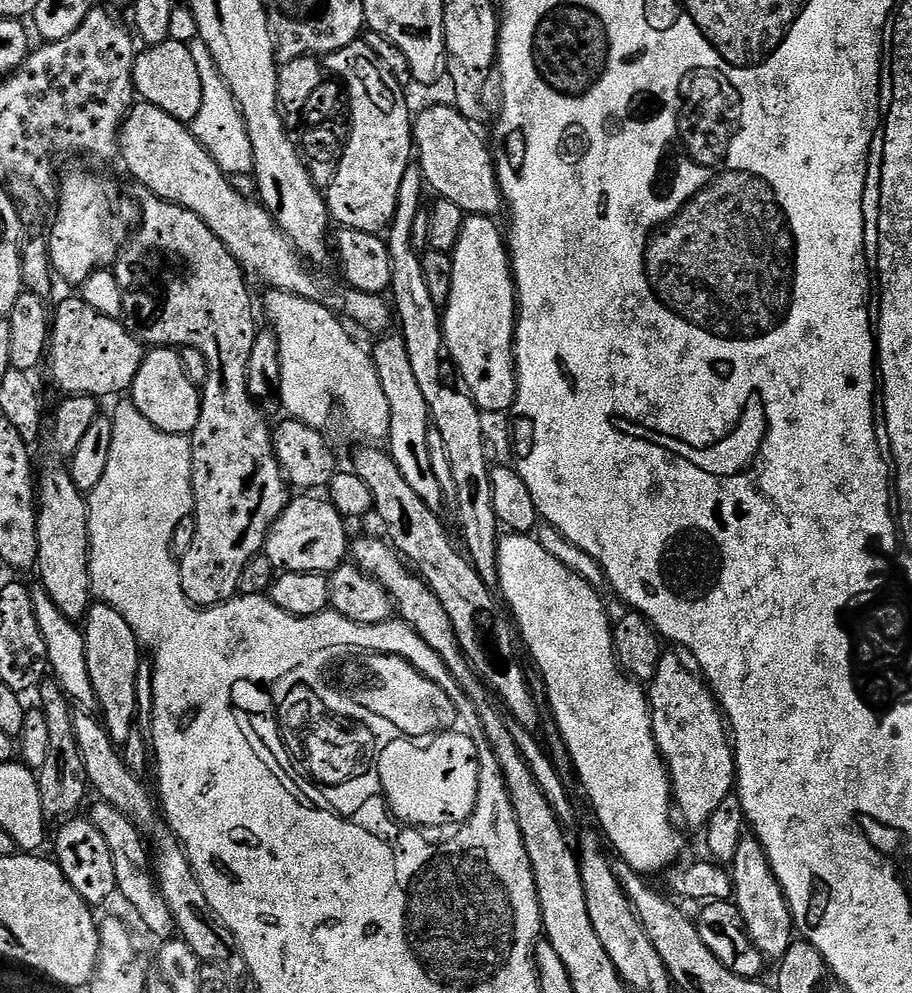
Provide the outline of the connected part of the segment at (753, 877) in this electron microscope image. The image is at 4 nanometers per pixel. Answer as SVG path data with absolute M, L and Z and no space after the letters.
M745 834L741 837L738 854L734 854L734 862L730 865L730 875L731 903L736 905L738 914L746 926L746 934L750 934L750 942L759 950L765 961L778 962L784 957L794 939L792 912L788 909L778 878L774 878L764 847L758 843L755 836Z

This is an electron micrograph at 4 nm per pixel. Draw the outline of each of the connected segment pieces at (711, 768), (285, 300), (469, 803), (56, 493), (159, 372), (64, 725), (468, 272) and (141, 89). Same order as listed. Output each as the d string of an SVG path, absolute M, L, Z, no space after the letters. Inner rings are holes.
M661 655L656 676L647 685L646 695L656 749L672 781L675 815L685 829L700 830L707 825L710 814L718 810L722 798L733 795L736 753L732 750L724 713L716 703L712 689L689 668L684 668L676 656Z
M275 290L267 293L264 308L268 311L271 331L275 332L280 343L280 383L278 385L278 400L285 408L287 415L293 420L310 428L326 429L332 420L336 408L344 419L344 424L356 436L361 436L364 442L380 442L385 439L390 430L390 406L386 403L386 393L378 382L378 372L372 365L371 355L364 352L348 337L343 328L341 317L324 307L323 303L307 300L289 292Z
M464 730L442 732L439 736L433 736L432 739L428 741L428 745L425 747L413 747L413 743L394 744L392 747L388 748L386 761L381 765L385 785L383 799L386 801L388 806L394 807L400 816L408 817L408 820L415 820L421 823L443 823L445 820L460 820L460 817L465 817L468 820L472 817L472 811L476 808L476 794L479 784L479 762L477 760L477 749L478 747L476 744Z
M52 468L38 480L38 558L39 587L66 618L80 622L88 615L93 599L88 574L88 502L85 493L74 486L71 471Z
M170 346L149 349L130 389L130 399L154 428L165 433L191 435L201 413L200 391L190 382L180 352Z
M51 678L45 679L41 683L38 695L40 695L38 704L46 718L46 727L50 729L50 747L46 753L46 762L38 770L44 815L48 818L52 818L52 816L68 818L79 813L76 811L79 810L84 795L89 795L90 792L86 768L82 766L82 758L78 754L77 743L74 742L70 701L63 690L56 685L55 680Z
M465 215L464 225L460 227L460 233L456 236L456 244L451 250L452 257L452 281L450 282L450 296L447 304L442 308L442 333L444 335L444 346L447 355L456 363L460 376L464 379L463 387L471 397L473 403L480 409L481 413L504 412L507 413L512 407L513 398L516 396L516 379L514 365L514 335L515 335L515 284L512 281L512 267L507 256L506 242L502 237L502 228L496 225L497 221L490 216Z
M168 39L158 46L143 49L132 69L137 95L148 104L158 106L178 121L190 124L197 116L202 100L201 76L187 44Z

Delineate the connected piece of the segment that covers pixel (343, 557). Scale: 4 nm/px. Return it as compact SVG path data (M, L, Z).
M300 494L297 498L289 499L288 505L282 510L282 514L270 526L268 536L264 539L262 554L272 564L273 569L280 572L318 572L331 574L335 568L339 568L350 556L350 535L344 527L346 521L327 499L315 500L315 495Z

